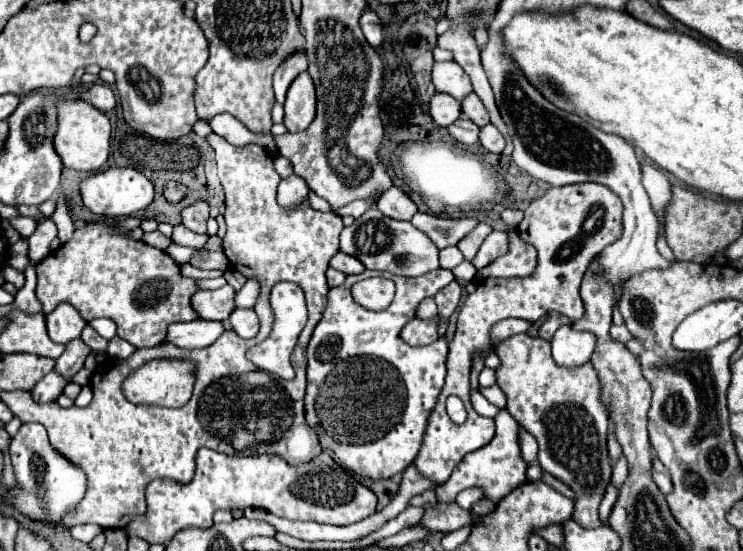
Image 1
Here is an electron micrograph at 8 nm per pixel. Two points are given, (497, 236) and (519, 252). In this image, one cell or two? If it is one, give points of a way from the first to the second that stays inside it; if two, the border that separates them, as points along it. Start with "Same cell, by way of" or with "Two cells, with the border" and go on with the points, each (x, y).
Two cells, with the border (477, 270), (487, 267), (497, 258), (505, 255), (505, 252), (508, 252), (509, 239), (507, 232)

